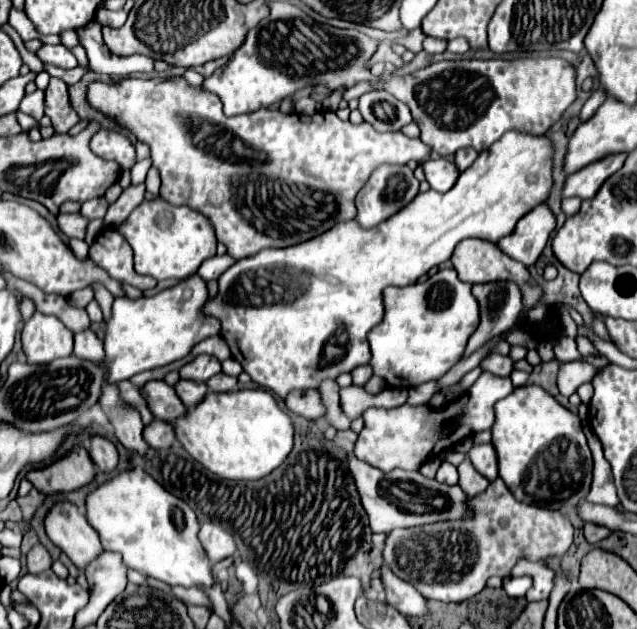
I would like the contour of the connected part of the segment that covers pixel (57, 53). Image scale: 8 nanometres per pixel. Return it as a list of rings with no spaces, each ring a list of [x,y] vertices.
[[[43,46],[37,52],[37,56],[39,56],[39,60],[55,64],[59,68],[77,68],[79,66],[75,54],[67,46]]]

